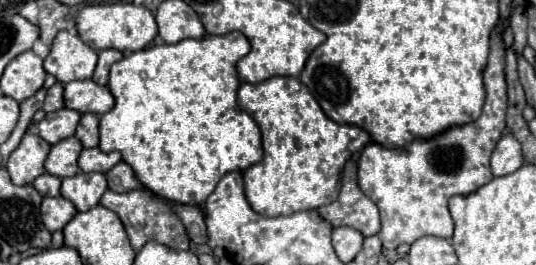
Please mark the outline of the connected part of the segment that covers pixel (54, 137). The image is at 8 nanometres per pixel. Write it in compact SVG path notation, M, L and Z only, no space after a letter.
M61 108L57 112L47 114L37 126L39 126L39 134L43 140L47 140L49 144L57 144L69 136L75 134L75 128L79 124L81 114L69 108Z

